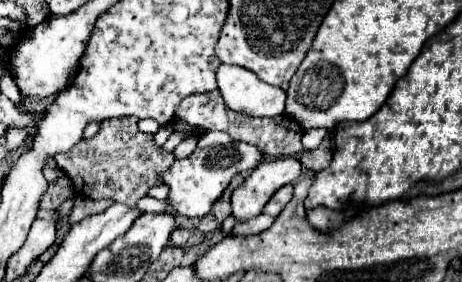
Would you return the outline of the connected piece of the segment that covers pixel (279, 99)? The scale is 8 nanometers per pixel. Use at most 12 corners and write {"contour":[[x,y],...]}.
{"contour":[[220,64],[226,106],[246,116],[284,114],[286,92],[252,70]]}

